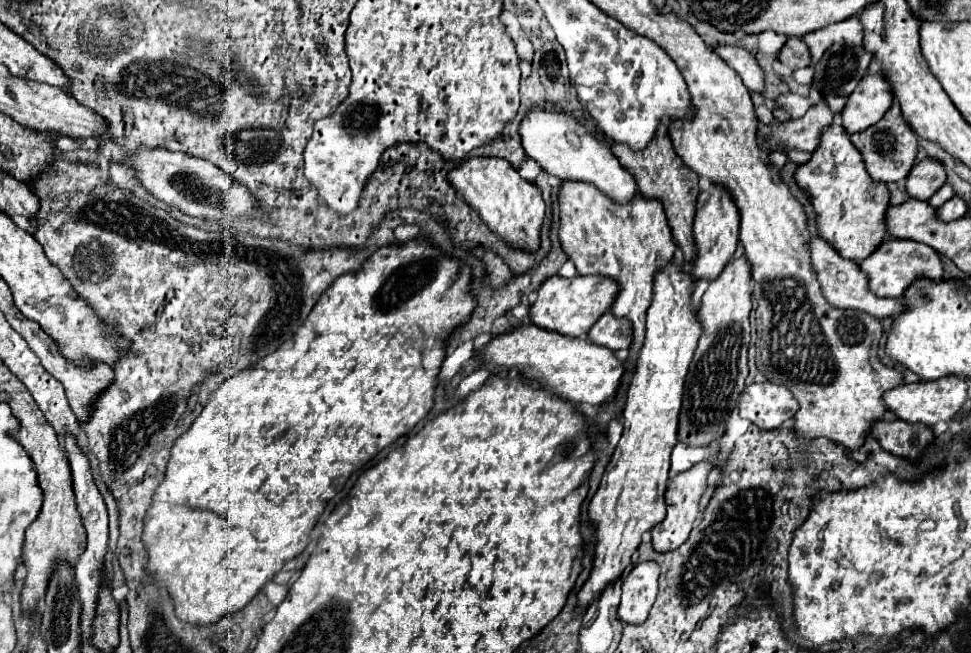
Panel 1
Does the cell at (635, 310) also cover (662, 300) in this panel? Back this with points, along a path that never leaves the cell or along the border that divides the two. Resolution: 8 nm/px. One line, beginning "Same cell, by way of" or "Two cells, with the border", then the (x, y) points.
Two cells, with the border (627, 390), (629, 388), (629, 381), (634, 377), (636, 362), (645, 340), (647, 309), (651, 306), (654, 278), (658, 272), (661, 272), (673, 261)

